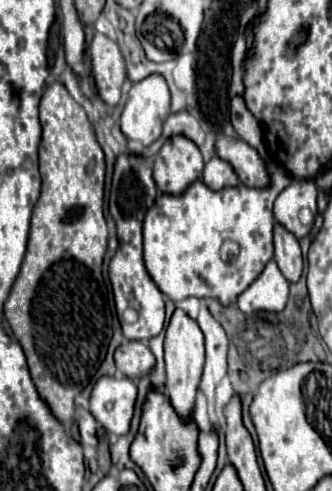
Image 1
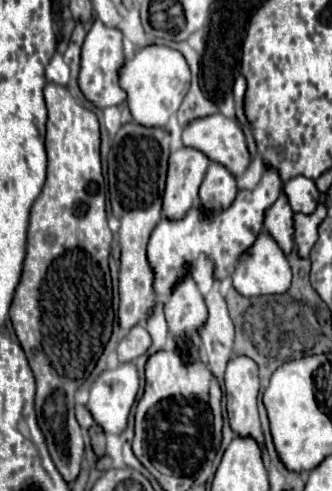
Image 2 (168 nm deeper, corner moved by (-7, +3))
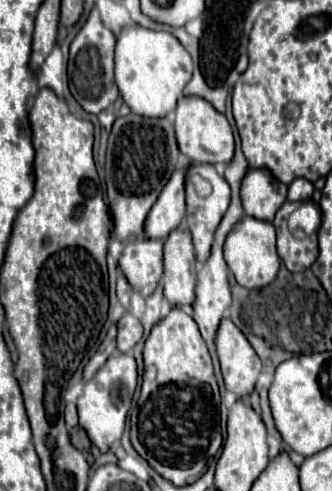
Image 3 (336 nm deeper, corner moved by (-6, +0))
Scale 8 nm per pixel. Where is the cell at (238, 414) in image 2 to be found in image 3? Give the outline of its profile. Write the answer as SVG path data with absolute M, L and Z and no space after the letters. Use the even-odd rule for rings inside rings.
M223 319L219 325L217 353L227 391L235 393L241 401L247 399L255 391L255 383L261 373L261 359L229 319Z

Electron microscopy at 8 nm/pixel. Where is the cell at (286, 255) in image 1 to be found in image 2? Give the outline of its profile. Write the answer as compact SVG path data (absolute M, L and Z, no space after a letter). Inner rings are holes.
M284 190L280 192L280 196L272 204L272 208L268 208L268 212L264 212L264 228L270 232L270 236L280 244L280 248L286 254L294 248L292 216L294 216L294 212L288 204L288 198L284 196Z

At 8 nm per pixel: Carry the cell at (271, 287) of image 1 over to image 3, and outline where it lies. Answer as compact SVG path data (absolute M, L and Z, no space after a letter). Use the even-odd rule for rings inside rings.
M243 217L237 227L227 235L225 241L225 261L235 277L235 281L245 289L261 289L277 279L281 259L275 247L275 227L267 221L253 217Z

